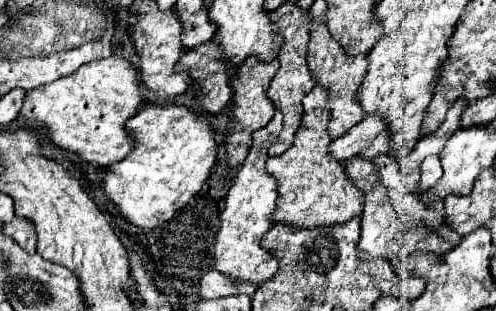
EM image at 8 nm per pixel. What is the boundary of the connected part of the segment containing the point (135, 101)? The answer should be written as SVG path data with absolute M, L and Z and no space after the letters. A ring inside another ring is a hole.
M108 56L84 64L70 76L64 76L48 86L38 86L24 96L20 116L34 120L46 138L68 152L78 154L82 160L98 166L108 166L126 158L132 150L132 138L124 134L124 124L140 110L140 80L122 56Z

